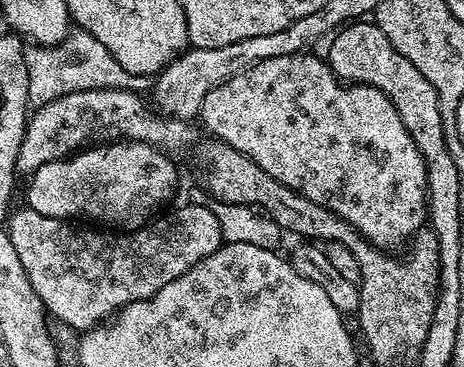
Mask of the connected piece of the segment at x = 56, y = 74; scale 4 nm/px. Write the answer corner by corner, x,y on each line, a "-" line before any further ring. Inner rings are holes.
73,30
61,43
49,47
28,45
23,50
26,73
29,74
28,101
33,108
58,101
58,97
66,97
66,93
78,93
86,89
141,90
141,76
122,69
122,65
118,65
114,59
114,53
110,53
110,49
106,49
98,37
85,31

